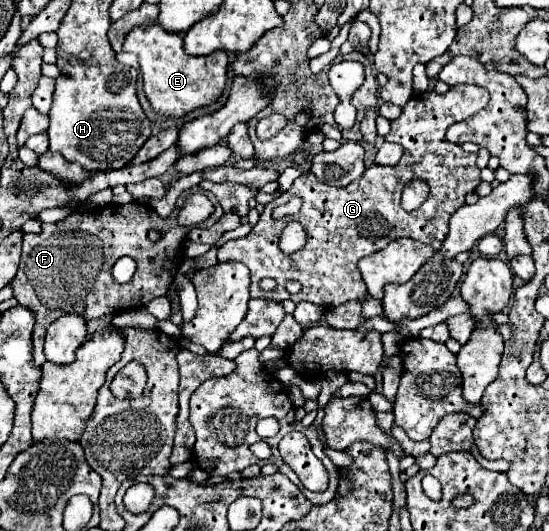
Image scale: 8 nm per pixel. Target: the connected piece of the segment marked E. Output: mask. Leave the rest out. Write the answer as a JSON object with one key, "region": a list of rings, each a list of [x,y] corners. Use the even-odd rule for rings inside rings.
{"region":[[[153,24],[145,30],[131,30],[125,36],[123,50],[139,56],[147,100],[163,118],[183,118],[197,108],[215,104],[223,96],[229,64],[225,52],[213,52],[211,56],[189,56],[183,52],[183,36],[163,32],[159,24]]]}

